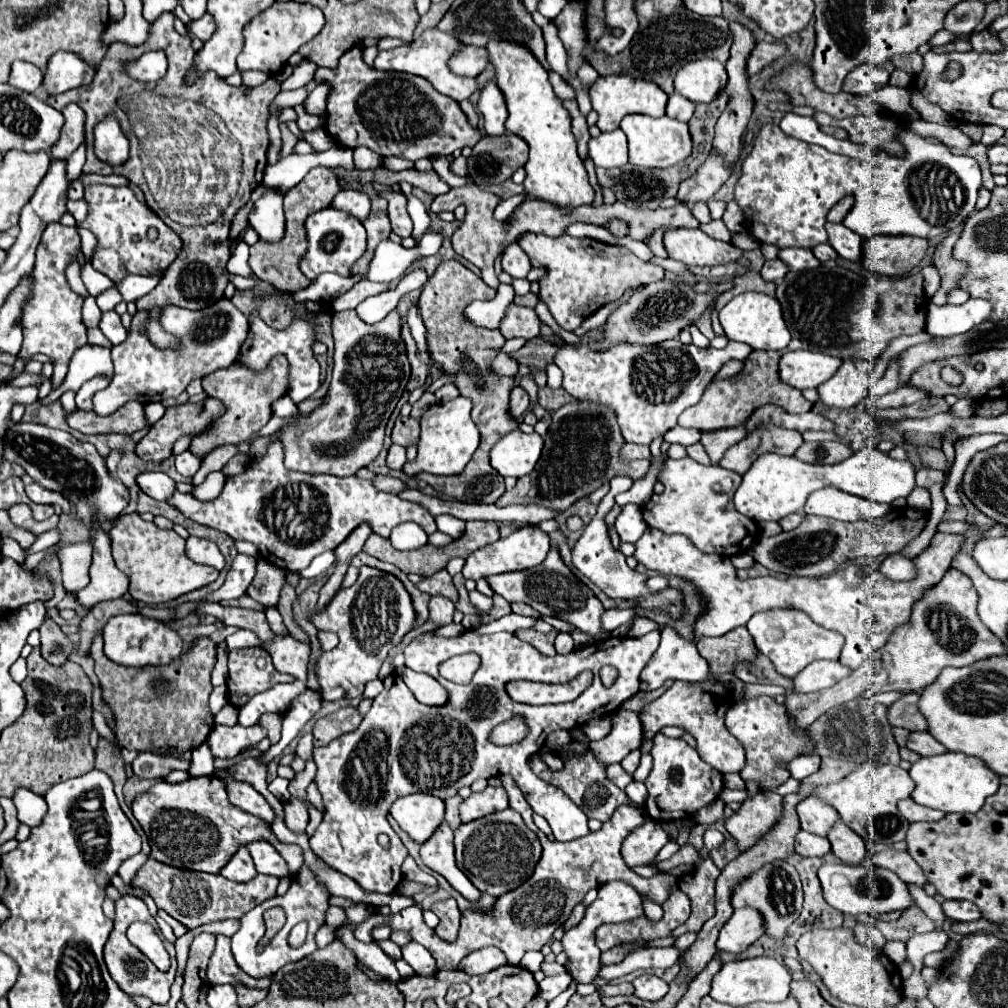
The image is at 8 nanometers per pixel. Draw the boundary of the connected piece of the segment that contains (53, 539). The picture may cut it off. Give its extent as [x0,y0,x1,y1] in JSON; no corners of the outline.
[23,531,57,555]

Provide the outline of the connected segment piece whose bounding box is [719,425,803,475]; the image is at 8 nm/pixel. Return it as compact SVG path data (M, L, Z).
M761 425L745 439L729 447L723 459L719 461L719 465L743 475L759 455L763 453L793 455L801 447L801 443L803 443L803 437L799 431L783 429L777 425Z

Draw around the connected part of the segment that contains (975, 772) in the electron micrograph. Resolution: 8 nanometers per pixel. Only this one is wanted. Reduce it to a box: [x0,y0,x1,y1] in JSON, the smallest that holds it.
[909,753,999,813]

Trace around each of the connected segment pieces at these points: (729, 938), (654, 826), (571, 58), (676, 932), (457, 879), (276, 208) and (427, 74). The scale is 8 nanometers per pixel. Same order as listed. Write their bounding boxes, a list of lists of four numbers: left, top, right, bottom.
[[717,907,763,953],[621,821,669,869],[553,1,589,77],[671,859,719,937],[421,823,481,903],[249,187,285,241],[373,29,477,101]]

